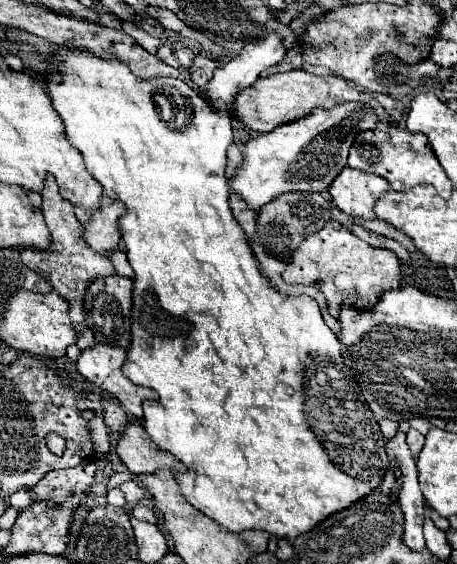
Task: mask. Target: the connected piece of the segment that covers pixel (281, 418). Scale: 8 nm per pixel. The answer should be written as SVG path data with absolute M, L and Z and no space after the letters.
M271 32L265 40L249 42L241 54L235 58L223 62L211 82L205 88L191 88L183 80L161 76L153 80L141 80L131 74L129 66L121 60L109 60L99 58L95 54L89 54L87 50L79 50L75 46L57 46L47 58L47 70L45 70L45 82L47 82L47 94L51 98L53 110L57 110L57 116L61 116L61 122L65 126L65 136L69 144L73 144L85 162L85 168L89 174L103 186L103 194L115 200L121 200L127 206L127 214L121 218L121 232L123 242L127 250L129 264L135 272L133 282L133 338L131 348L127 352L127 362L123 366L123 374L143 388L153 388L159 394L159 402L145 402L143 404L143 420L145 430L151 436L151 440L157 444L159 450L165 450L173 454L177 462L185 466L181 476L177 476L177 484L185 500L189 500L191 506L201 510L211 520L219 522L223 528L231 532L245 532L245 530L265 530L277 538L297 538L305 530L317 526L321 520L329 518L333 512L341 512L349 506L353 506L357 500L363 500L369 490L377 490L387 468L389 458L383 442L383 434L379 430L379 424L365 404L365 398L355 382L355 376L351 374L349 366L341 358L341 342L337 336L329 330L329 326L323 322L319 306L309 296L283 296L277 292L269 280L261 274L259 264L247 244L245 232L241 230L239 222L233 218L229 208L229 186L225 178L225 164L227 164L227 148L233 144L233 130L231 130L231 116L233 116L233 102L237 92L243 88L249 88L259 74L281 62L285 56L285 46L281 44L281 36Z

